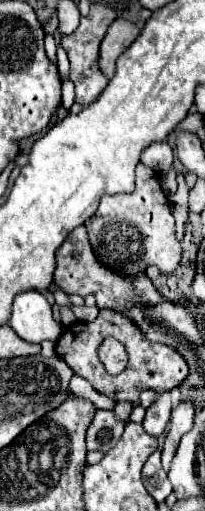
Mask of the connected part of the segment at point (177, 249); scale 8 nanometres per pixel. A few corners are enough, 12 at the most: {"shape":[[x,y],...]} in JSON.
{"shape":[[157,173],[105,195],[85,227],[97,257],[129,277],[181,261]]}

